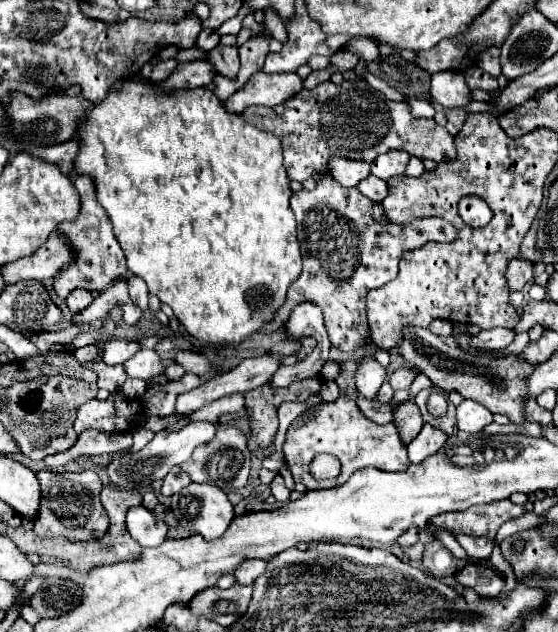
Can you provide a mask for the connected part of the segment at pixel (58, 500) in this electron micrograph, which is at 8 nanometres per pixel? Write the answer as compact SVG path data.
M43 469L37 473L41 485L41 505L33 519L35 533L39 537L69 537L79 541L101 539L109 527L109 517L99 501L101 479L93 471L83 473L53 473Z

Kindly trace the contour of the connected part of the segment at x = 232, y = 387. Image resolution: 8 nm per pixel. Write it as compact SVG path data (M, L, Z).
M287 339L287 341L281 341L281 343L277 343L277 345L271 349L271 353L261 355L261 357L245 359L245 361L243 361L241 365L237 365L235 369L231 369L231 371L227 371L227 373L223 373L223 375L217 375L217 377L213 377L213 379L209 379L209 381L205 381L205 383L201 383L201 385L199 385L197 389L193 389L193 391L181 393L181 397L177 397L177 413L189 415L189 413L201 409L205 403L209 403L209 401L213 401L213 399L219 399L219 397L223 397L223 395L229 395L229 393L235 393L235 391L245 393L245 391L251 391L251 389L261 387L261 385L267 383L267 381L271 379L271 375L279 369L279 359L285 357L285 355L295 355L297 349L299 349L299 345L297 345L295 341L289 341L289 339Z

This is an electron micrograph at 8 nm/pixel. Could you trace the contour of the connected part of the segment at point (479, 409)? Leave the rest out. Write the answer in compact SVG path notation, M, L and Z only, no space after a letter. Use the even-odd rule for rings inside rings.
M465 399L457 407L457 425L459 425L461 431L477 433L489 423L493 423L493 413L489 409L485 409L479 401Z

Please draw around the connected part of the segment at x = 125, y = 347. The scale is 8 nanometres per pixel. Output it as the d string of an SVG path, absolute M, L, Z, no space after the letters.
M109 339L107 343L101 345L101 359L107 365L117 365L125 363L129 357L133 357L139 351L139 343L135 341L121 341L121 339Z

